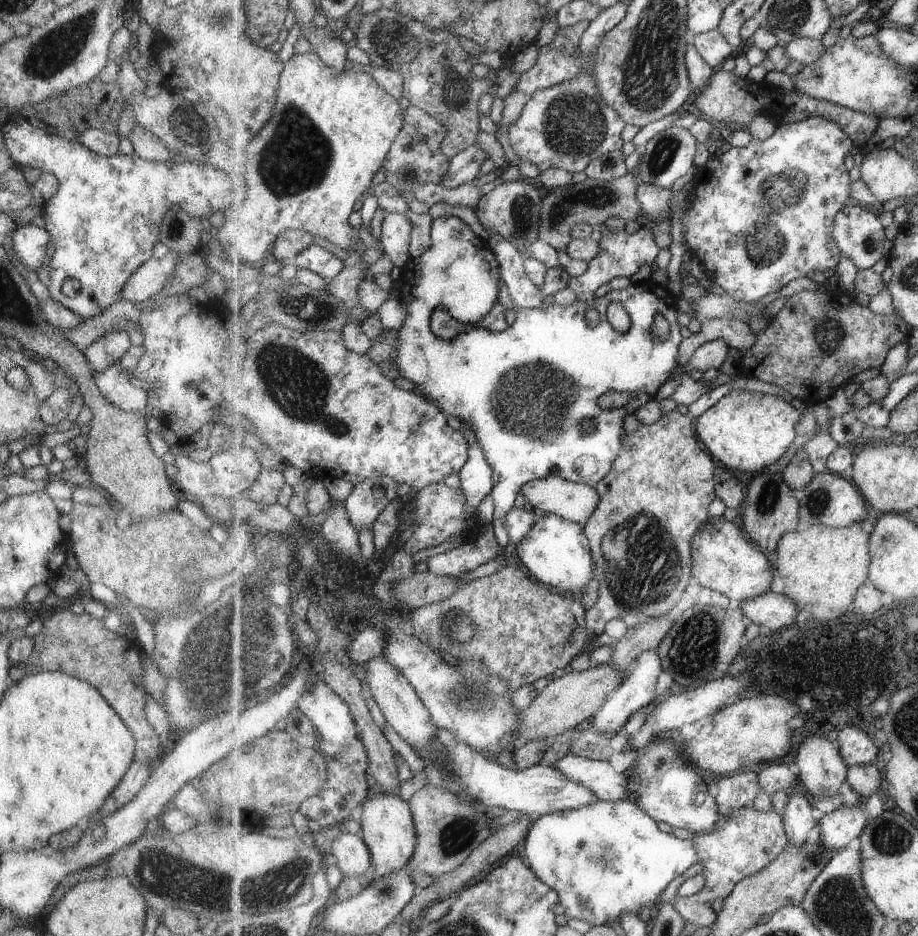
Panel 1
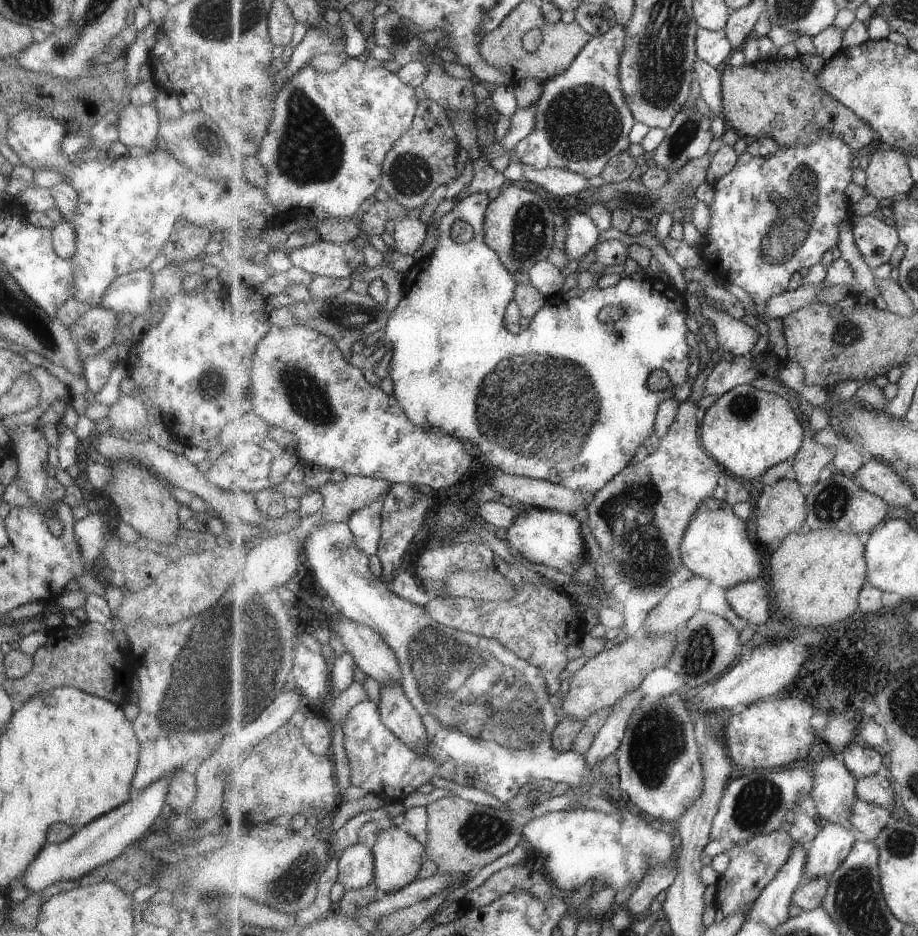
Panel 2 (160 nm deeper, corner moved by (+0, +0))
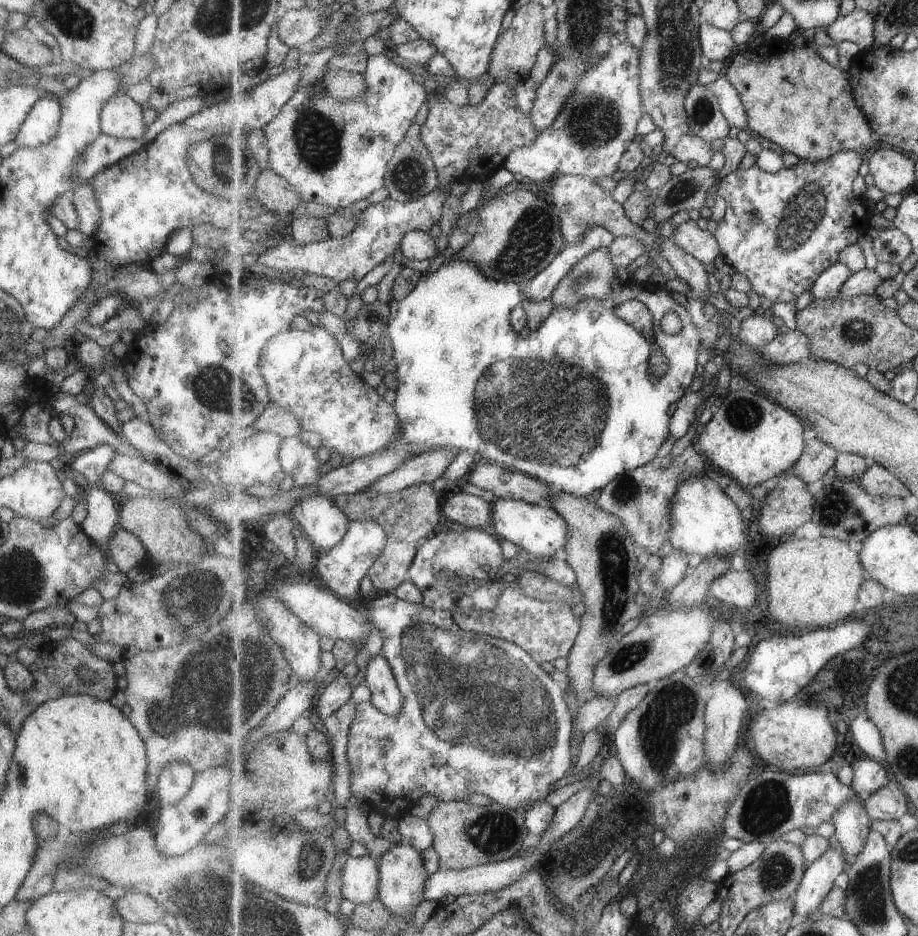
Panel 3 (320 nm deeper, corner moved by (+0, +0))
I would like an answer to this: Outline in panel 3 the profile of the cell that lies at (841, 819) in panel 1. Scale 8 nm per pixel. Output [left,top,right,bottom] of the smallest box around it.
[793,848,847,920]

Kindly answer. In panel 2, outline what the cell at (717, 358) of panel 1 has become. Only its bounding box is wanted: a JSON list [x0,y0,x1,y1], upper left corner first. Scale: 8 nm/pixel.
[703,306,761,358]

